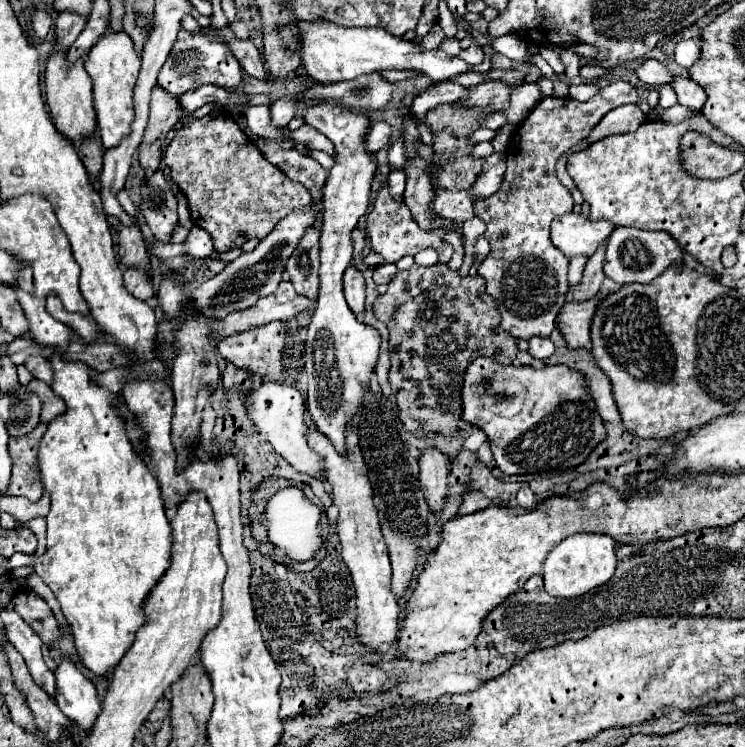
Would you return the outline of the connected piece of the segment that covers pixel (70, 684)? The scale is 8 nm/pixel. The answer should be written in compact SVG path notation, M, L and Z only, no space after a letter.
M62 658L56 664L54 678L56 704L60 706L60 710L72 722L78 722L84 730L90 730L100 712L100 702L96 700L94 684L68 658Z

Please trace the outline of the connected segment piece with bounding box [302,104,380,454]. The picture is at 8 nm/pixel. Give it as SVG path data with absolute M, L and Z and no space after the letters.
M320 104L306 108L302 118L306 124L328 136L336 148L336 164L326 178L322 194L324 216L320 232L320 292L312 320L308 324L304 352L304 372L308 374L308 412L316 428L332 440L340 454L344 454L344 428L362 402L380 350L378 330L356 320L342 292L342 274L352 260L350 232L356 228L360 216L364 216L368 210L370 184L376 162L374 156L364 150L364 134L368 130L366 116L356 114L344 106Z

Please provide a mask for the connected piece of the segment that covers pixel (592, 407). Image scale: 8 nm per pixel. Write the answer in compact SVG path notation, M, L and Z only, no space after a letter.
M474 358L464 372L462 382L462 418L486 432L496 466L504 474L538 474L552 476L566 468L582 464L588 454L604 440L606 430L594 400L584 388L584 376L568 366L504 366L492 358Z

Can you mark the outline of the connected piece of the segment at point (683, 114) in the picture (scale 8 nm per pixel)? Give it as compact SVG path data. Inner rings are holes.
M674 104L672 108L660 110L658 116L660 116L662 120L666 120L666 122L680 122L680 120L686 120L686 118L690 118L690 116L694 116L694 114L696 114L696 112L684 108L684 106L680 106L680 104Z

